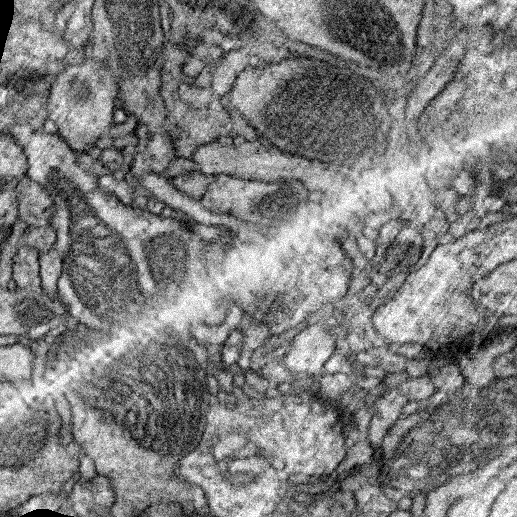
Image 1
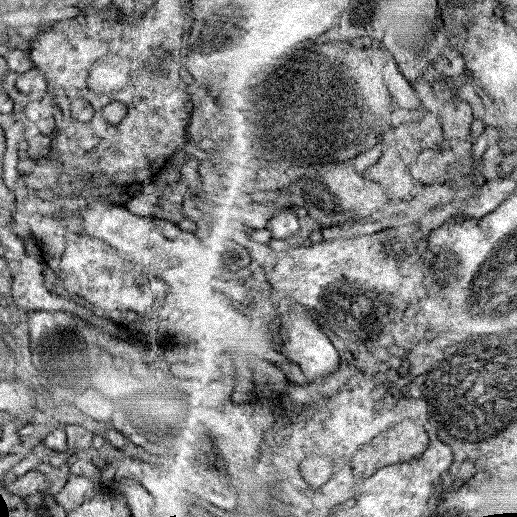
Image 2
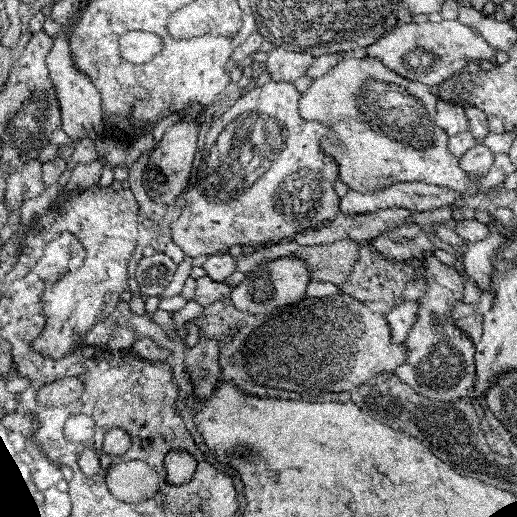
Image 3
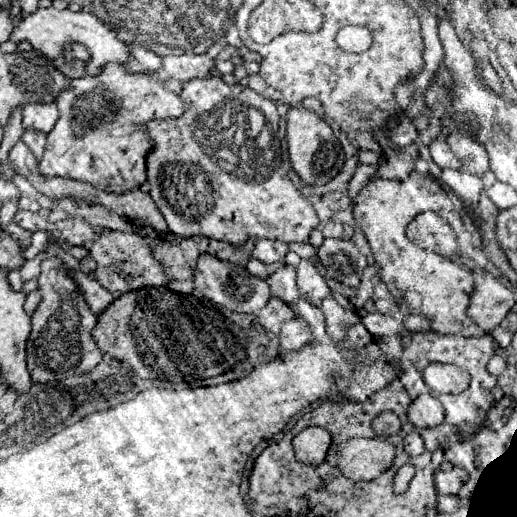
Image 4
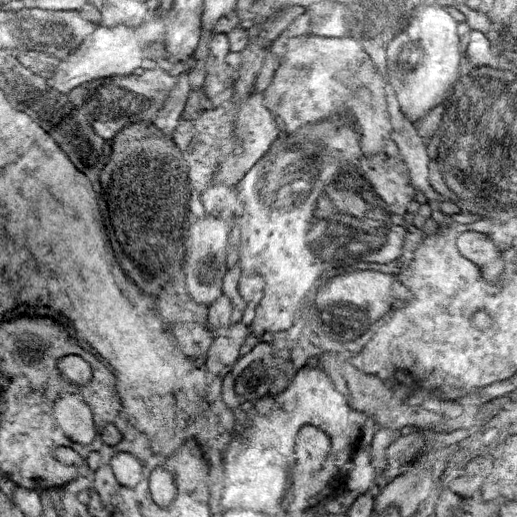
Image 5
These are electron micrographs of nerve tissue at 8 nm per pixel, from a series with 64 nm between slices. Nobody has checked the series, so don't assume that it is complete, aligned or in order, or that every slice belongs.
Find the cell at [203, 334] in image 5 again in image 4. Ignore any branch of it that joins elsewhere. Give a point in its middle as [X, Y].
[295, 335]

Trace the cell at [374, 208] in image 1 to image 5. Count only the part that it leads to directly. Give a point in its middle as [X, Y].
[220, 314]

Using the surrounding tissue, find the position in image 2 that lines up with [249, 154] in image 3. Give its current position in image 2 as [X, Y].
[370, 303]

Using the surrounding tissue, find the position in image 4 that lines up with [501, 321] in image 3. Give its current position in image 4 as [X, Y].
[10, 298]

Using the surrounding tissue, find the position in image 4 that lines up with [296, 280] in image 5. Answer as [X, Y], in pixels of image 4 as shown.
[281, 201]

